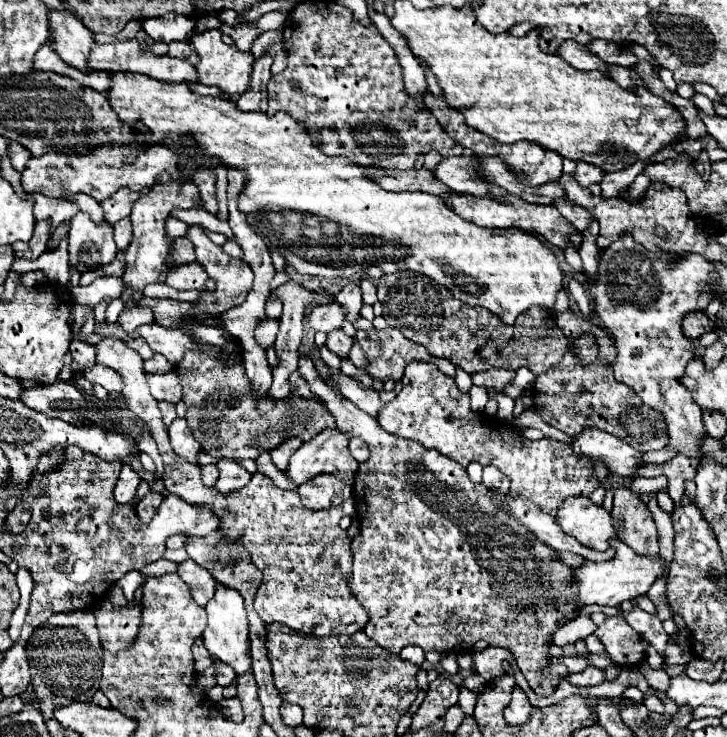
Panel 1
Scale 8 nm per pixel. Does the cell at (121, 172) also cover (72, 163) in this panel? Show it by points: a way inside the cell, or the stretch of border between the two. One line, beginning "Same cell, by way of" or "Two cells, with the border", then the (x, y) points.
Same cell, by way of (83, 167)

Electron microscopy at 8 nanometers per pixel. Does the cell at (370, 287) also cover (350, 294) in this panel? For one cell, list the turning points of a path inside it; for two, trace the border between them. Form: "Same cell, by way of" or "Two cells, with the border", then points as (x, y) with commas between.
Two cells, with the border (358, 282), (360, 290), (362, 291), (363, 304)

